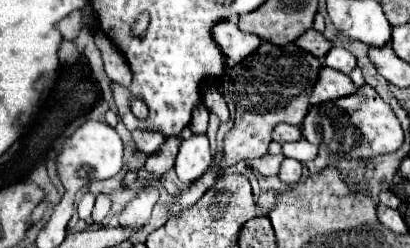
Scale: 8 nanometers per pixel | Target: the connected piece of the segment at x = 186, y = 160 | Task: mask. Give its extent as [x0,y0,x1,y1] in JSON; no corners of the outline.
[174,135,212,185]

